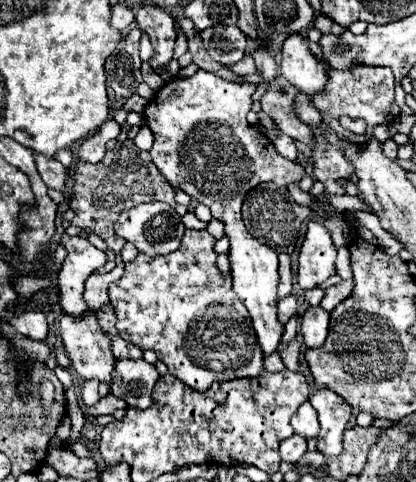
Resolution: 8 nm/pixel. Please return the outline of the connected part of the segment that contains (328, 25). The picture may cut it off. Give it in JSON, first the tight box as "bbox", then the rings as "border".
{"bbox":[312,16,344,34],"border":[[[318,16],[316,20],[314,20],[314,24],[312,24],[316,30],[320,30],[320,32],[332,32],[332,34],[340,34],[340,32],[344,32],[344,28],[340,26],[340,24],[336,24],[334,20],[328,20],[326,16]]]}

